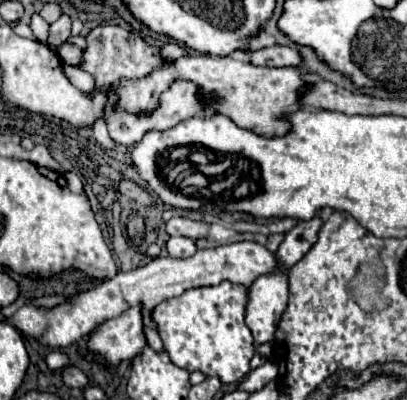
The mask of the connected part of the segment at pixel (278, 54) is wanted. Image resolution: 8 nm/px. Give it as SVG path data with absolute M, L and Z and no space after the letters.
M271 46L263 50L249 52L251 64L257 66L299 66L303 62L301 54L289 46Z

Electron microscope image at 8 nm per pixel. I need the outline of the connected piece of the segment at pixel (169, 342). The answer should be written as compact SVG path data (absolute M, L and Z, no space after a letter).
M221 282L217 286L187 290L173 300L163 300L153 308L151 316L159 326L157 332L173 364L187 372L199 370L205 376L217 376L223 384L235 384L249 374L249 362L255 354L253 336L245 324L247 304L247 286Z

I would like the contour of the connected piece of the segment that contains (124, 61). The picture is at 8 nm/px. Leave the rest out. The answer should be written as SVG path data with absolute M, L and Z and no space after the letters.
M99 26L89 32L87 42L89 42L89 46L83 54L85 62L81 64L81 68L95 76L97 88L105 88L111 82L117 82L119 78L141 78L141 76L149 74L155 66L165 62L159 56L159 50L155 46L145 44L137 34L127 32L119 26Z

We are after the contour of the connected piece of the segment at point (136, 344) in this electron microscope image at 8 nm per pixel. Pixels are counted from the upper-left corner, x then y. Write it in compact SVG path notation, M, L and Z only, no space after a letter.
M127 308L121 316L97 324L91 336L87 336L87 350L101 356L113 368L125 360L135 360L145 348L143 308Z

